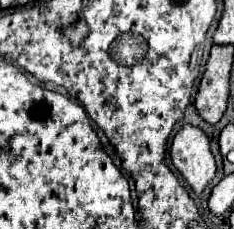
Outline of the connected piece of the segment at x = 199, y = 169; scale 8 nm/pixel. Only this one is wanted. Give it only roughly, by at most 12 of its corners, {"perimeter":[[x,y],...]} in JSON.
{"perimeter":[[183,126],[171,160],[195,194],[217,164],[207,134]]}

